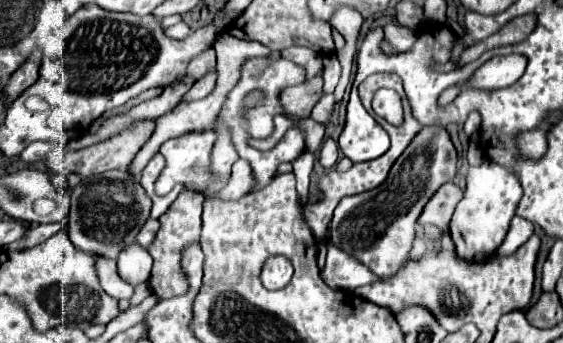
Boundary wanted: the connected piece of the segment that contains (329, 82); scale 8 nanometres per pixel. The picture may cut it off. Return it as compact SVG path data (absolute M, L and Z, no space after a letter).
M335 54L323 58L323 92L333 94L337 82L341 78L341 66Z

